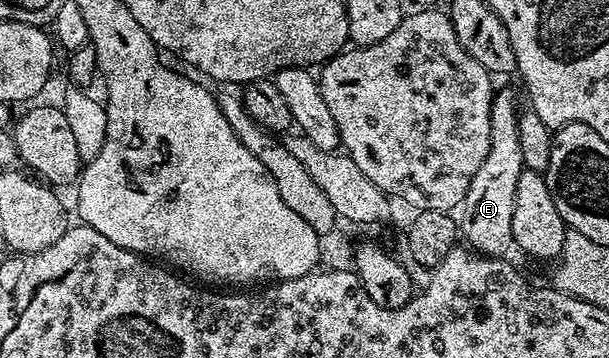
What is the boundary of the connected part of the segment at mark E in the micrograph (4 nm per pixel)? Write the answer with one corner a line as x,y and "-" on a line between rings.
503,89
491,99
491,126
489,127
489,155
485,163
473,175
469,191
457,213
459,237
476,253
488,257
503,257
513,242
513,199
517,191
517,179
523,174
521,142
517,140
517,123
521,106
511,89

